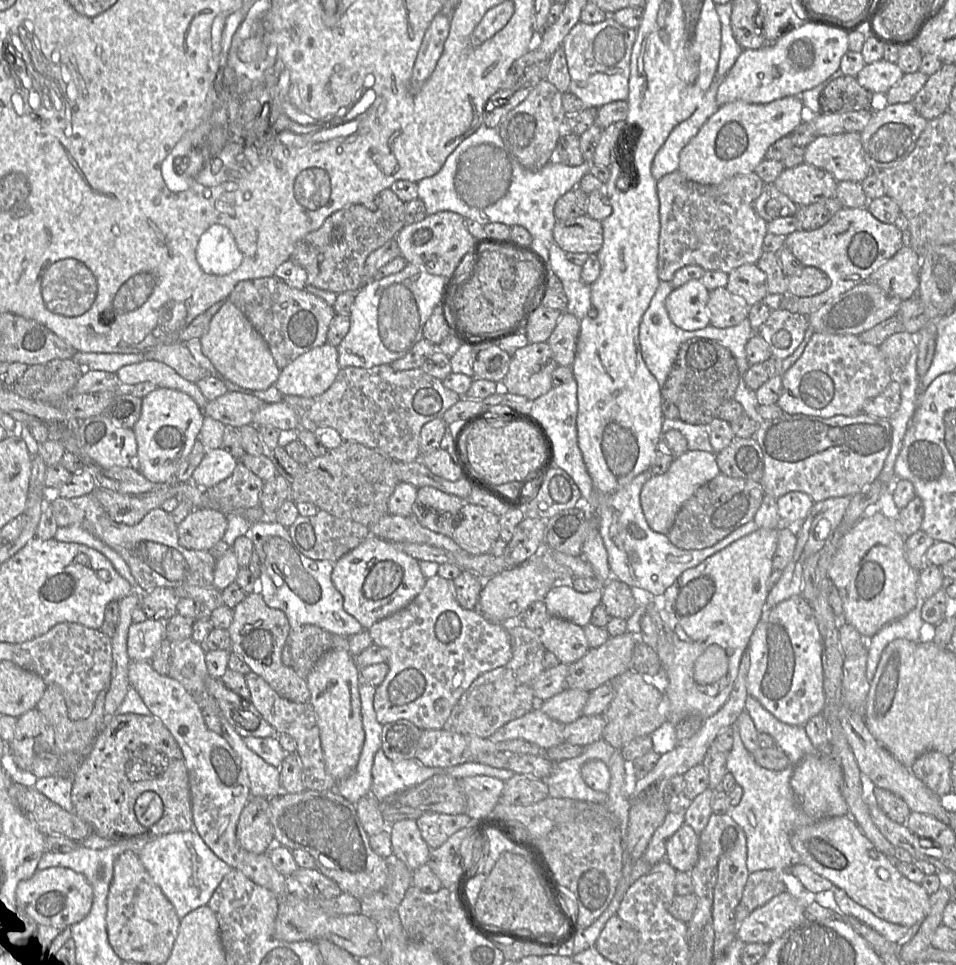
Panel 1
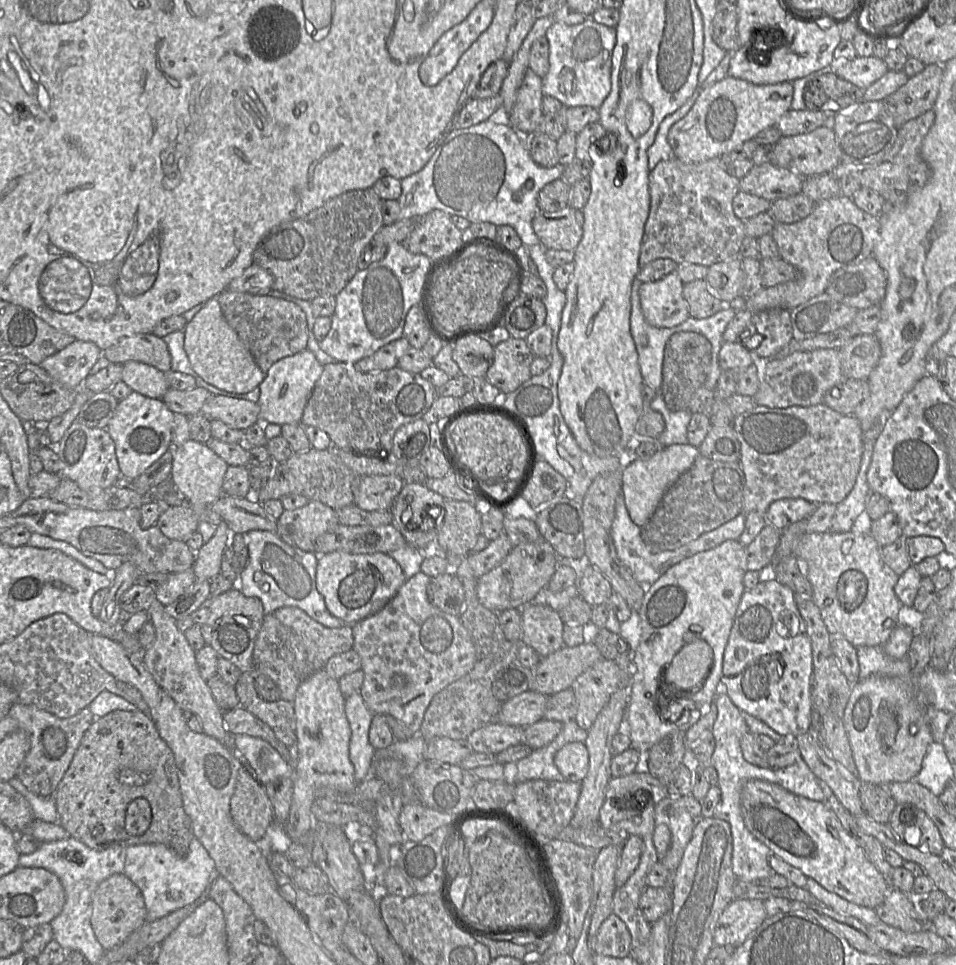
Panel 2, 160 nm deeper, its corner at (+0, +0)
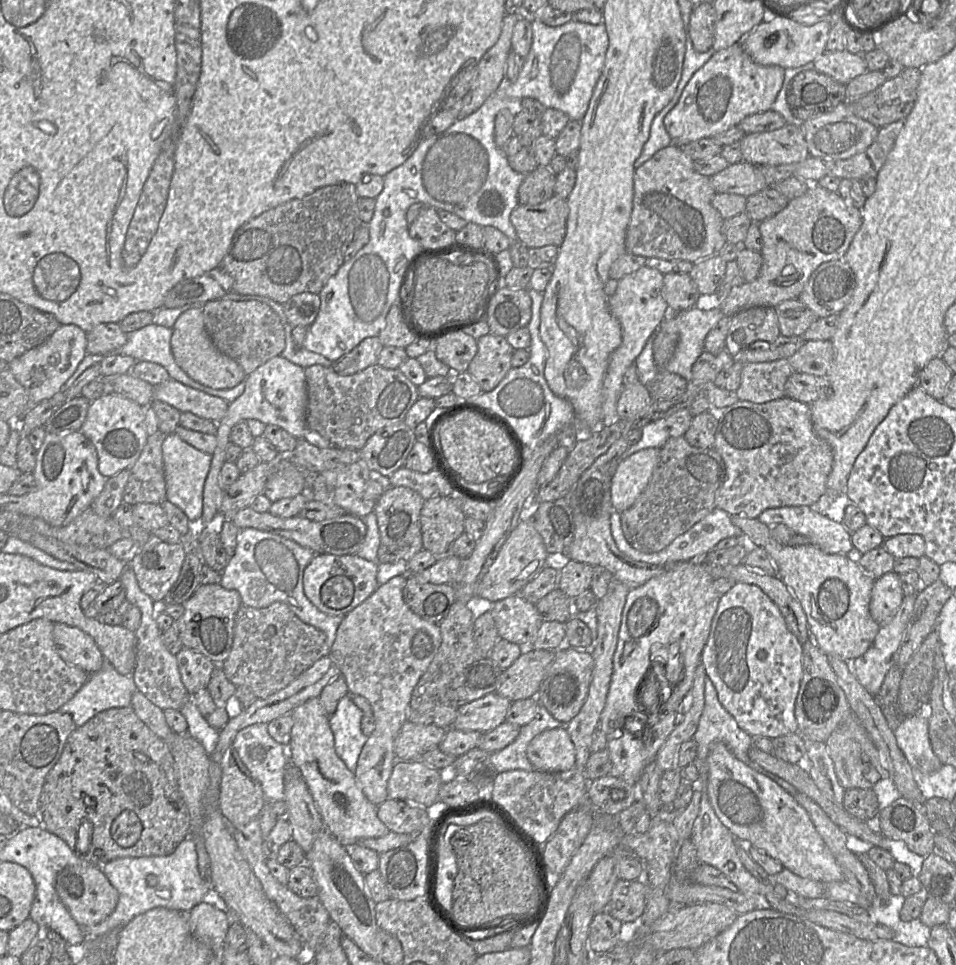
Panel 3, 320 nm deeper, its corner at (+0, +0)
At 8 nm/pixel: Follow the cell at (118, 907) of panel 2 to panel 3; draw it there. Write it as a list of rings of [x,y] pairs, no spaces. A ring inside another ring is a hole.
[[[91,863],[64,868],[56,878],[57,894],[70,915],[81,927],[91,927],[107,918],[115,909],[119,894],[102,872],[102,866]]]

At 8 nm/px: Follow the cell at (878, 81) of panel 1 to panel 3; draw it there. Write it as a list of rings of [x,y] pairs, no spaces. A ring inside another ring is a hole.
[[[847,50],[825,51],[813,63],[814,70],[828,75],[844,85],[855,77],[868,72],[863,54],[852,54]]]

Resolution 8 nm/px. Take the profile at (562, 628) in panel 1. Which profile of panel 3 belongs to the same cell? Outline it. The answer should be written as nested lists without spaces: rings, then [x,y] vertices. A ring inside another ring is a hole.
[[[520,595],[493,602],[492,616],[502,640],[530,648],[543,623],[535,604]]]

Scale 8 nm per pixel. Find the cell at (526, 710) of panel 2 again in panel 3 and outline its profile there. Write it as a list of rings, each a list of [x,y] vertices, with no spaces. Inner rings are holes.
[[[497,693],[461,705],[450,728],[485,733],[506,722],[511,701]]]

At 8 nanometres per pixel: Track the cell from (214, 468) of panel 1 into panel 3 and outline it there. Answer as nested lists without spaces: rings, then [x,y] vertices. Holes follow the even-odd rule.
[[[175,433],[168,434],[162,445],[167,501],[178,506],[190,521],[203,514],[204,485],[211,467],[212,455],[196,449]]]

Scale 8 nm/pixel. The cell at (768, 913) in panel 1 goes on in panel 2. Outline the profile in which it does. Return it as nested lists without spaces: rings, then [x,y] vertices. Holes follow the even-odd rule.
[[[734,899],[717,921],[713,935],[715,945],[741,945],[767,916],[763,900]]]

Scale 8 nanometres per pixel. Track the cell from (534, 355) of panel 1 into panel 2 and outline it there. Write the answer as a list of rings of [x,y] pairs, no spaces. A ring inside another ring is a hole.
[[[510,336],[494,346],[493,363],[485,378],[502,393],[513,392],[532,376],[530,365],[533,358],[525,339]]]

